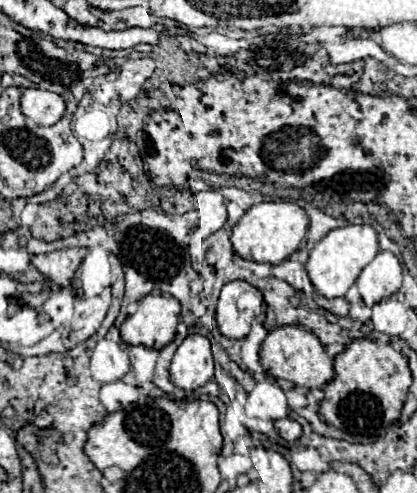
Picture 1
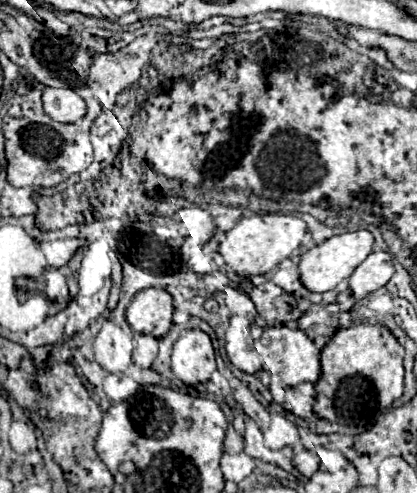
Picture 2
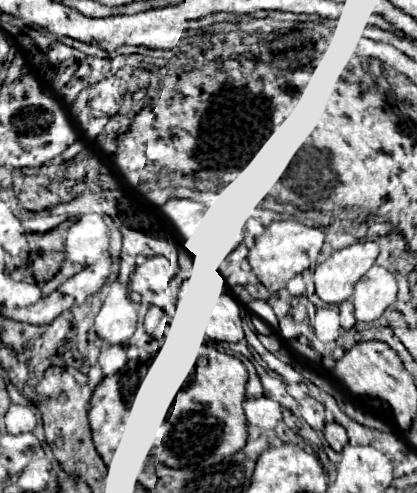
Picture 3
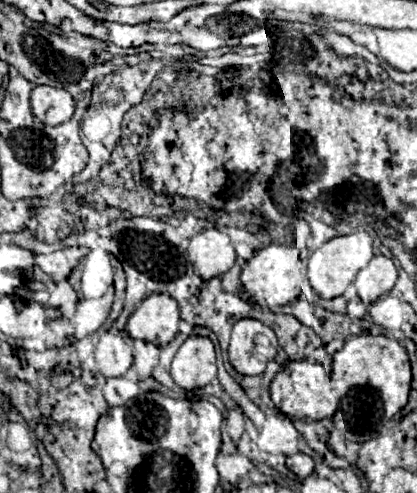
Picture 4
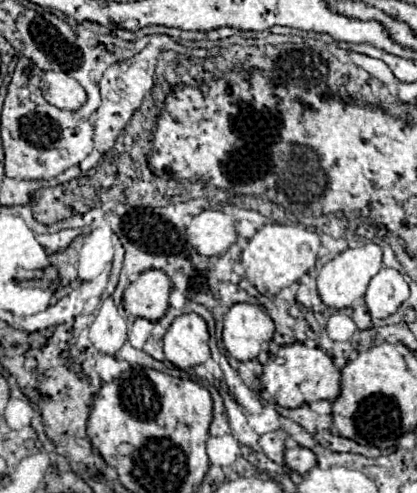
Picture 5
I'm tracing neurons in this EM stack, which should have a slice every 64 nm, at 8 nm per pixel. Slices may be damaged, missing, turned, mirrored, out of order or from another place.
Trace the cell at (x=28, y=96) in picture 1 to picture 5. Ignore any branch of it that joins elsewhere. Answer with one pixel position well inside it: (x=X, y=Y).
(x=60, y=89)

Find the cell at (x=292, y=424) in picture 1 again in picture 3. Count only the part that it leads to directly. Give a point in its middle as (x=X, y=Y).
(x=335, y=435)

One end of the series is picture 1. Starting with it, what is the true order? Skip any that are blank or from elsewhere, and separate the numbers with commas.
1, 4, 2, 5, 3

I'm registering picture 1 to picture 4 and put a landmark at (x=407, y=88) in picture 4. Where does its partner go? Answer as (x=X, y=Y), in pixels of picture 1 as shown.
(x=414, y=79)

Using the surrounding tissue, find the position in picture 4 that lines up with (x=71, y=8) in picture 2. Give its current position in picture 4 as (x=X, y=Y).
(x=77, y=28)

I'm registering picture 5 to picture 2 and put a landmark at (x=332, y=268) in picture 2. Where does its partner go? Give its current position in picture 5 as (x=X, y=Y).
(x=347, y=286)

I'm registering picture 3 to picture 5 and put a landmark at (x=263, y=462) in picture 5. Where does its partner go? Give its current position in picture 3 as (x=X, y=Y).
(x=305, y=431)

